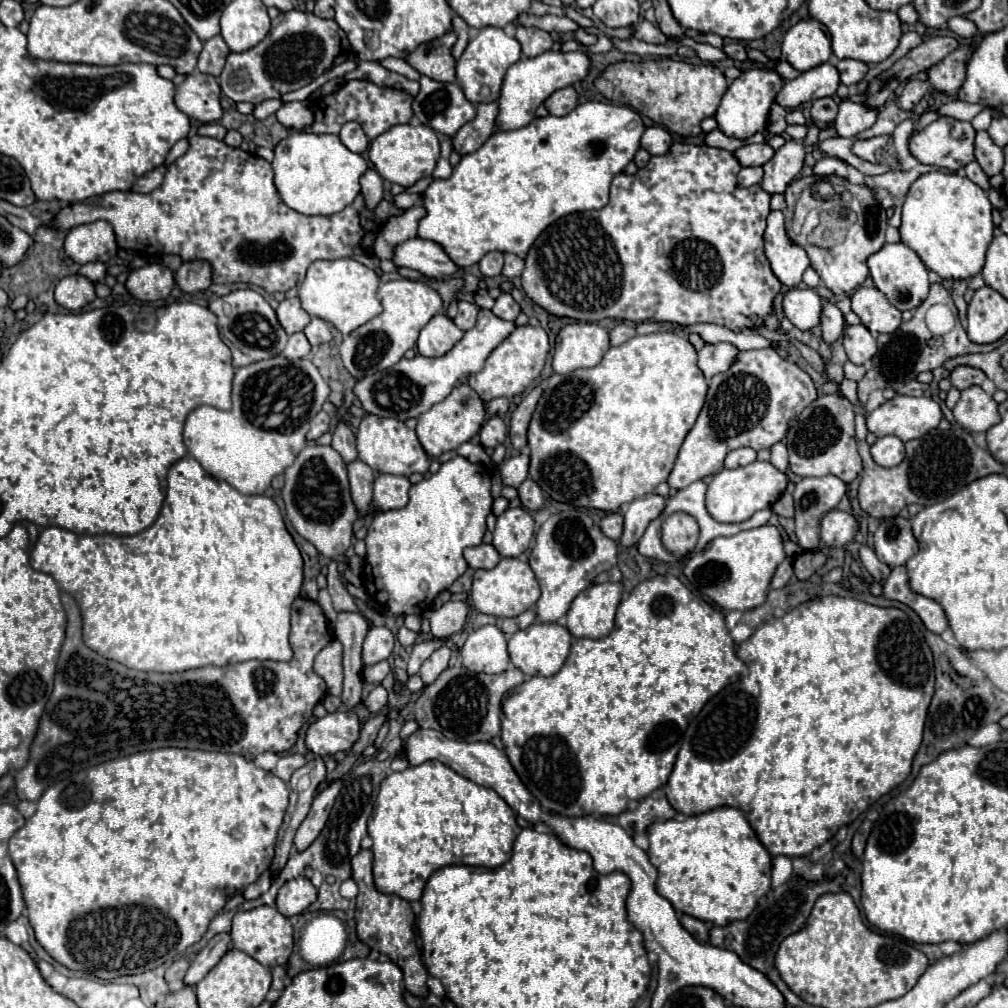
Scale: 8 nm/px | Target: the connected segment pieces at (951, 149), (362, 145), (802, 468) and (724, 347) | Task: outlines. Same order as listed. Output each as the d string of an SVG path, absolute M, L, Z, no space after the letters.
M939 116L925 130L911 136L909 150L923 164L933 164L933 166L957 172L959 168L963 168L965 164L975 160L975 156L973 156L973 138L975 138L975 130L973 130L971 122L961 122L961 120L955 120L955 118Z
M347 122L343 128L341 128L341 134L339 134L341 142L351 150L351 152L363 152L367 146L369 146L369 138L365 136L363 128L357 124L357 122Z
M839 394L819 396L815 402L811 402L801 412L801 416L791 422L789 432L785 436L785 444L789 448L789 470L801 478L833 474L843 482L851 484L863 468L855 442L853 418L853 404Z
M705 344L699 352L699 370L709 380L711 376L725 372L737 354L737 348L731 344Z

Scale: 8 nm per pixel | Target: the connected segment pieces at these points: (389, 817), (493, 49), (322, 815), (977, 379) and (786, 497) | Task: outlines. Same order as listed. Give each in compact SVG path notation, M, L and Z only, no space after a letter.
M429 760L421 766L409 766L407 770L403 772L393 772L389 774L383 782L381 782L381 792L377 796L377 804L375 804L375 810L369 818L369 836L373 838L373 856L375 856L375 862L373 862L373 876L375 876L375 886L379 892L383 894L395 894L407 902L415 902L421 898L423 894L423 888L429 880L429 876L443 868L443 866L451 866L451 864L465 864L465 866L485 866L485 868L499 868L503 866L509 858L511 858L511 846L513 846L513 840L517 836L517 814L507 806L507 802L491 788L483 788L463 776L459 776L457 772L453 772L449 766L437 762L437 760Z
M493 26L483 28L467 44L463 56L457 62L457 82L463 86L467 100L471 100L473 104L495 102L499 98L507 68L515 64L519 58L521 58L521 44L515 38L507 36L503 28L493 28Z
M337 780L329 788L325 788L323 792L319 792L315 796L307 818L303 820L303 824L299 826L299 830L295 834L295 850L297 852L307 850L313 844L313 840L319 836L319 832L323 830L323 826L327 822L327 816L329 816L329 812L333 808L333 802L335 802L335 798L339 794L339 788L341 788L341 782Z
M959 366L955 368L951 374L949 374L949 380L951 384L957 388L957 390L963 390L963 388L969 388L969 386L975 386L975 384L983 384L985 380L985 374L979 370L979 368L971 368L971 366Z
M783 492L781 498L773 504L773 512L785 518L793 518L795 516L795 506L793 506L793 496L789 492Z

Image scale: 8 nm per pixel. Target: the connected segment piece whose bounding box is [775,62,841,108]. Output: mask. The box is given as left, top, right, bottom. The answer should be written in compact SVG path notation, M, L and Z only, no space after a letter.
M825 62L819 64L807 72L803 72L799 78L785 82L779 96L775 98L783 108L797 108L803 102L833 96L837 92L837 86L841 84L839 72L833 64Z

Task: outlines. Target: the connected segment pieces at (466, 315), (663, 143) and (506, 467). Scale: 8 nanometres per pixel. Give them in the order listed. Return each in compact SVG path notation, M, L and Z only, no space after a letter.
M459 302L459 312L455 316L455 324L465 332L465 330L471 330L475 326L475 320L477 320L477 314L479 314L479 308L471 302Z
M647 126L643 136L641 136L641 146L649 154L665 154L671 146L673 138L663 126Z
M519 454L503 462L501 466L501 480L505 486L519 488L519 484L527 478L527 466L529 466L529 456Z

